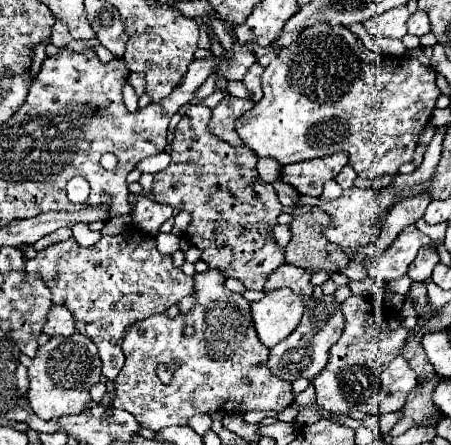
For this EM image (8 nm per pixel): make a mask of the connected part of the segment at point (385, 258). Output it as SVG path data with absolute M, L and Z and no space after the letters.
M406 226L384 254L366 258L364 268L368 270L368 276L372 276L374 280L388 282L400 278L406 274L406 268L410 266L418 250L422 246L432 246L432 242L434 240L422 234L416 226Z

